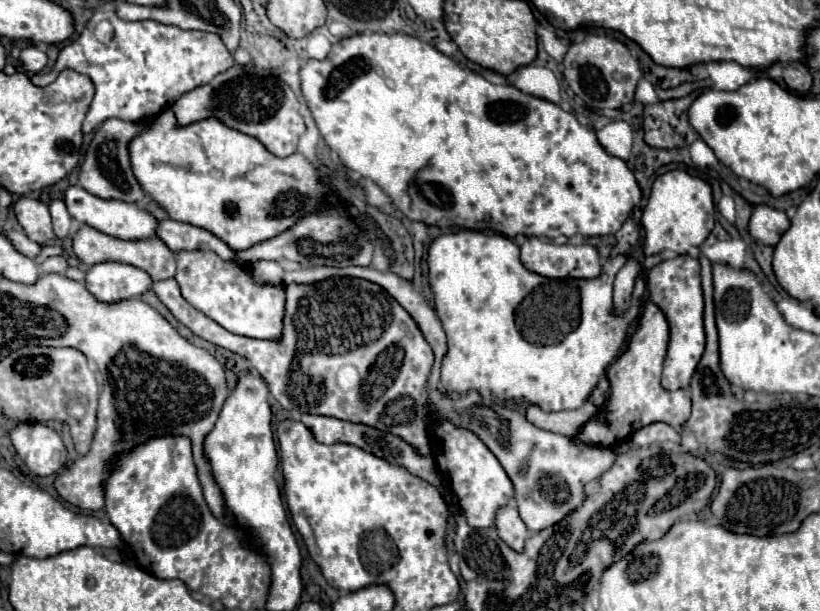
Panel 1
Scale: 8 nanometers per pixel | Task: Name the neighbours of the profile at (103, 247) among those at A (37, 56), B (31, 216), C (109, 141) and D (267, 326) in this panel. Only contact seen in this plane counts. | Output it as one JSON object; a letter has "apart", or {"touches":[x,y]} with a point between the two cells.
{"A":"apart","B":"apart","C":"apart","D":{"touches":[175,265]}}

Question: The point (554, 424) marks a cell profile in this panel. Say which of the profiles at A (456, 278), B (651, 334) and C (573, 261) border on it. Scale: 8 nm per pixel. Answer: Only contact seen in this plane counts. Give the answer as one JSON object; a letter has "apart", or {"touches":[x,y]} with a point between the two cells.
{"A":{"touches":[557,411]},"B":{"touches":[586,421]},"C":"apart"}

